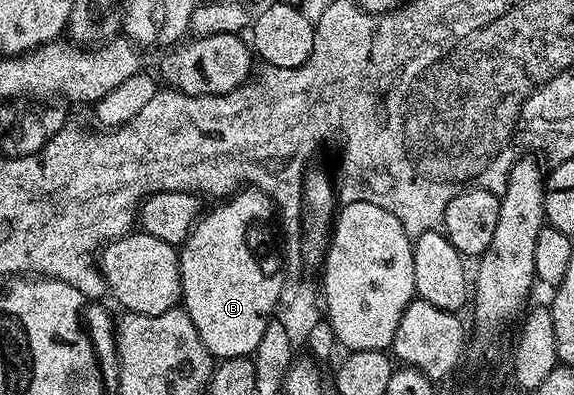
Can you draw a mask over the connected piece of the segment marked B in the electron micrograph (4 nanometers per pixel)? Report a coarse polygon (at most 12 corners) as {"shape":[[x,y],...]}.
{"shape":[[243,188],[178,250],[215,360],[249,358],[279,309],[276,207]]}

